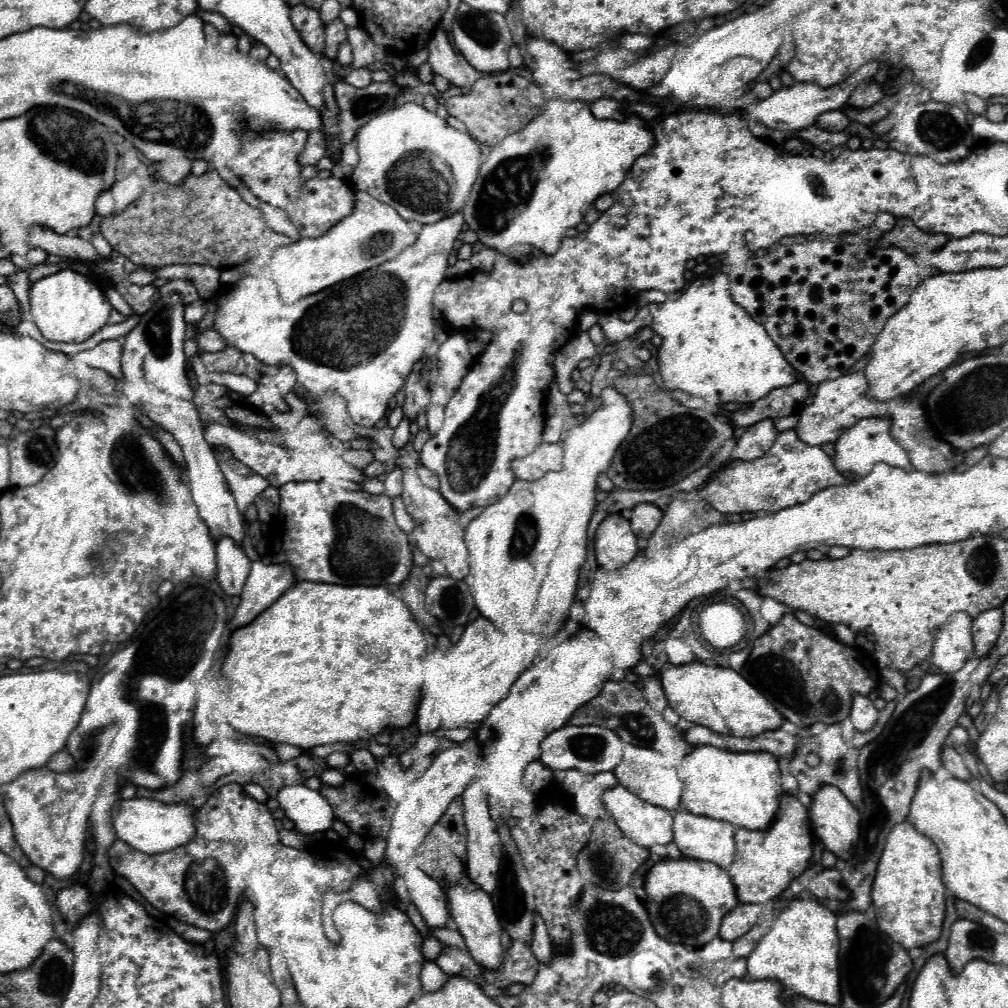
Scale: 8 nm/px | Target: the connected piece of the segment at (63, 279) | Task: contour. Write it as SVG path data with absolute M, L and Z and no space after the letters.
M69 268L42 277L30 287L30 313L40 333L50 341L66 341L66 343L86 341L108 323L110 311L112 305L108 303L108 297L100 281Z

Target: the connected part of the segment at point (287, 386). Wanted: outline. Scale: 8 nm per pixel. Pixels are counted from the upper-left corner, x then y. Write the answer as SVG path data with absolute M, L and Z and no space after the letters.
M282 365L282 367L278 369L278 373L274 375L274 383L278 385L280 393L282 393L282 395L286 395L288 391L292 391L292 389L296 387L296 373L292 371L292 367Z

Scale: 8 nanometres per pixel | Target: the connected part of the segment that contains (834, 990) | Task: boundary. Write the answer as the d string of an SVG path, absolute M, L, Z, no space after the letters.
M792 899L782 911L778 911L770 923L768 933L758 941L756 949L748 955L746 961L748 977L778 979L784 985L786 999L804 995L812 1001L840 1005L836 913L832 913L818 899Z

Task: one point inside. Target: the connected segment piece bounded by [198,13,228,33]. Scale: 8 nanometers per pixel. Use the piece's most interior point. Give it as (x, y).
(216, 19)

